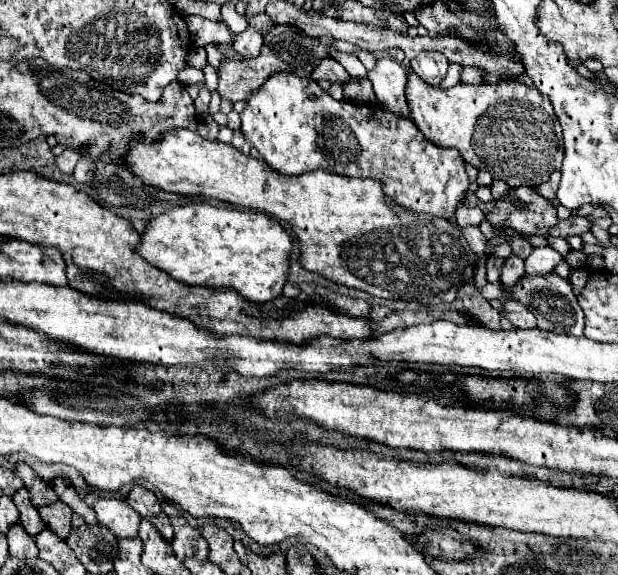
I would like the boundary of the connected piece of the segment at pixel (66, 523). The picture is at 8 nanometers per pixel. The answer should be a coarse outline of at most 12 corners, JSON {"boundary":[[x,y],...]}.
{"boundary":[[66,503],[38,509],[44,523],[66,539],[72,527],[72,511]]}

